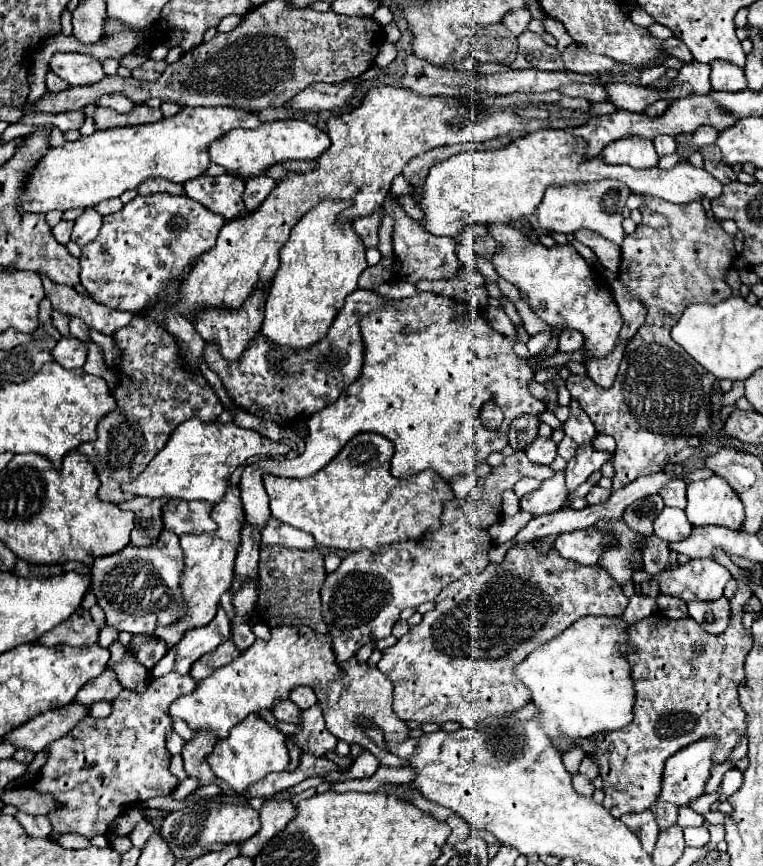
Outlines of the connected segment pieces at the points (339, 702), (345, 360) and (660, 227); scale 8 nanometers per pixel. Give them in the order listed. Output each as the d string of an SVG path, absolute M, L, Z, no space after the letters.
M274 627L268 641L256 639L252 647L238 655L226 667L218 667L214 675L208 675L190 695L178 697L170 705L170 715L184 719L190 729L210 727L220 739L230 735L230 729L244 721L250 713L258 715L262 709L270 709L276 699L288 699L290 689L296 685L318 685L318 703L322 705L326 729L346 743L366 747L376 755L380 765L404 767L406 761L380 749L362 729L362 719L378 725L388 741L402 743L408 739L408 727L392 711L392 683L376 667L358 663L350 657L344 663L336 663L332 649L332 637L316 633L310 627Z
M356 289L354 293L350 293L344 301L344 307L340 309L334 323L330 325L330 331L326 333L326 337L320 343L310 345L306 351L304 349L292 351L290 347L282 347L284 359L280 363L282 365L280 369L288 377L278 379L276 371L270 369L270 367L274 367L274 363L268 359L270 343L266 341L266 337L262 337L260 331L248 343L246 351L242 351L238 361L230 363L230 361L222 359L216 343L206 343L204 361L222 379L222 385L224 385L228 397L234 401L234 405L238 405L240 409L244 409L250 415L256 415L260 419L272 421L280 427L286 427L286 421L296 423L298 419L304 419L302 413L306 417L310 417L316 411L320 411L322 407L328 407L330 403L334 403L340 397L340 393L352 381L356 381L360 377L362 363L364 363L364 343L362 343L358 321L366 313L370 313L372 309L376 309L388 301L390 299L380 297L366 289Z
M645 196L640 207L642 221L632 235L626 235L622 241L622 261L618 269L618 279L626 285L628 295L642 301L646 307L646 323L640 327L638 335L626 345L624 359L620 363L618 377L614 387L602 389L590 383L588 377L570 375L566 381L570 395L582 405L598 433L608 433L616 439L614 451L614 489L626 487L630 481L640 475L650 475L664 471L668 457L676 455L688 445L686 437L700 437L710 427L710 395L716 383L716 377L700 367L672 337L670 329L676 319L682 315L688 303L722 303L732 295L732 289L724 281L724 273L732 267L736 257L732 237L720 227L720 223L710 221L702 203L692 201L684 204L673 204L660 198Z

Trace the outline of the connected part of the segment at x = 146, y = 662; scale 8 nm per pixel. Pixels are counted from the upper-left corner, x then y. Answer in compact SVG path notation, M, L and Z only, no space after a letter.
M142 635L142 637L134 637L132 641L134 645L134 657L138 659L138 663L142 663L146 669L152 669L164 655L166 655L166 645L162 641L154 641L154 637L150 635Z

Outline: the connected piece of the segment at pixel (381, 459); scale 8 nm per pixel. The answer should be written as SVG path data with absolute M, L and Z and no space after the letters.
M370 431L358 433L342 447L342 451L324 469L320 469L312 477L284 479L266 475L264 487L270 497L270 511L282 523L312 533L316 545L348 551L358 551L362 547L378 551L382 545L390 545L402 539L418 539L420 535L438 529L444 503L454 499L450 485L434 471L422 471L406 479L396 479L390 473L390 459L392 459L392 443L388 439Z

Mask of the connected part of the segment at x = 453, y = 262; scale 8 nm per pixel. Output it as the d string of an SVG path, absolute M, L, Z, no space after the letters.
M394 193L386 195L382 207L394 219L394 231L392 231L393 250L394 255L402 263L397 278L410 281L410 283L416 285L422 279L428 279L428 281L450 279L460 271L460 261L458 261L458 257L454 253L456 251L456 239L452 239L452 237L436 237L436 235L430 235L428 231L422 231L420 223L412 221L404 213L404 209L400 207Z

